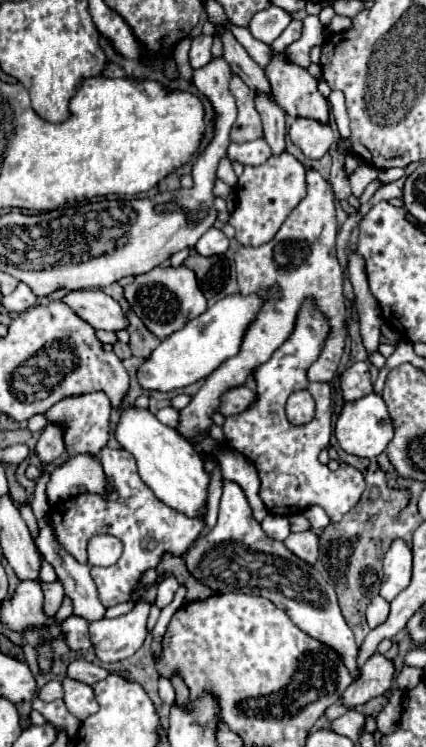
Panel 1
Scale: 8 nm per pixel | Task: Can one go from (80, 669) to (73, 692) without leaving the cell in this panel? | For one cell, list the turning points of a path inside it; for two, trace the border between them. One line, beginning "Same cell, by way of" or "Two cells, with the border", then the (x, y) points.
Two cells, with the border (67, 676), (70, 677), (70, 679), (76, 679), (76, 681), (82, 681), (82, 683), (87, 683), (88, 685), (92, 686)

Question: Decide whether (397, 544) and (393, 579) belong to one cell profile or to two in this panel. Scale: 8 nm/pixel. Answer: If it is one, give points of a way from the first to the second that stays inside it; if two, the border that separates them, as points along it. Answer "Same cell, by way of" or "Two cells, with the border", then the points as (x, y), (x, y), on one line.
Same cell, by way of (395, 562)

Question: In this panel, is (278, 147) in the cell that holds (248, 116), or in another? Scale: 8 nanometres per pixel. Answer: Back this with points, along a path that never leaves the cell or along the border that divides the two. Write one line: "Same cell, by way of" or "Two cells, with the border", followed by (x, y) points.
Two cells, with the border (256, 94), (255, 104), (258, 113), (260, 113), (260, 117), (263, 123), (263, 138)

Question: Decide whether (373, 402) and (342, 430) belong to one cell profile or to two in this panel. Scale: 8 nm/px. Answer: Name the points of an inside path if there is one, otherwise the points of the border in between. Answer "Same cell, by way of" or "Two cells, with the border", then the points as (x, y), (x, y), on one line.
Same cell, by way of (359, 418)

